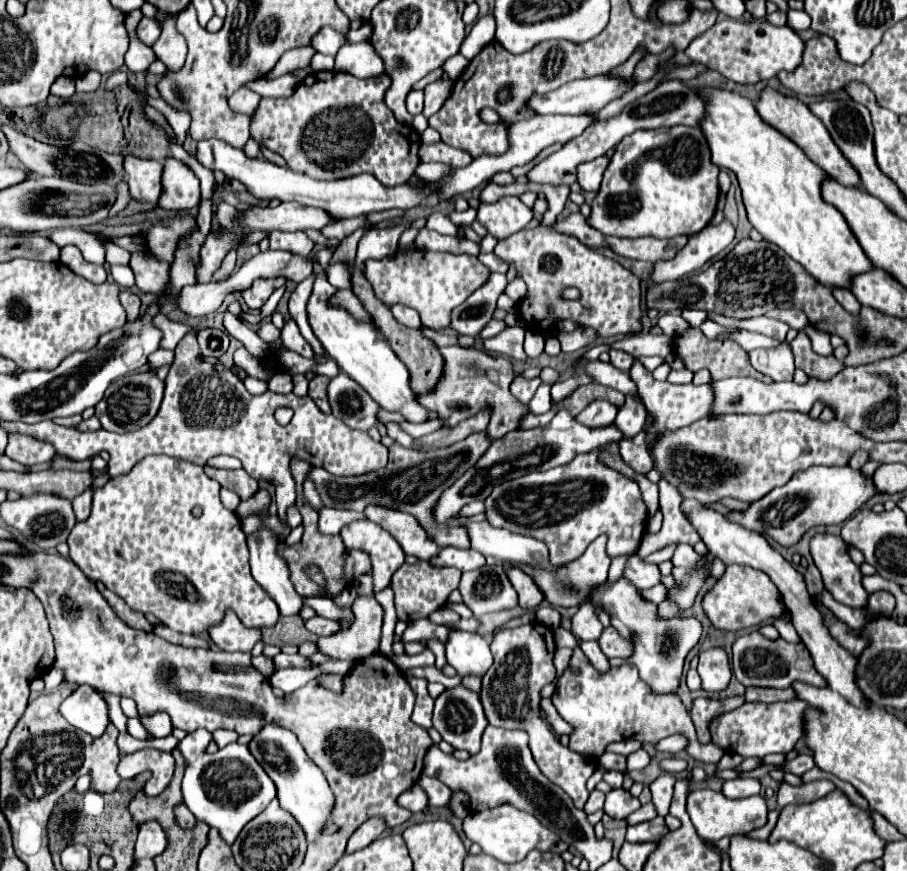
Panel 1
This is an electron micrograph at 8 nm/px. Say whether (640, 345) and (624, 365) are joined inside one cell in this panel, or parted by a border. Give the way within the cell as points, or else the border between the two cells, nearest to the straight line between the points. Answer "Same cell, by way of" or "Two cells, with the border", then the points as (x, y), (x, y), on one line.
Two cells, with the border (611, 349), (623, 350), (624, 352), (631, 354), (635, 359)

